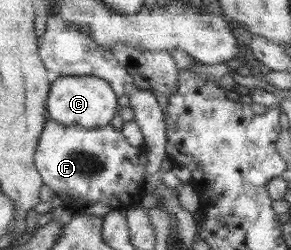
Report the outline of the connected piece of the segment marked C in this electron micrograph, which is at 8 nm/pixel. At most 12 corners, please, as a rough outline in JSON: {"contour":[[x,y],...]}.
{"contour":[[99,76],[53,79],[46,109],[61,124],[98,128],[119,96]]}

